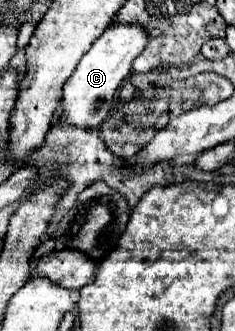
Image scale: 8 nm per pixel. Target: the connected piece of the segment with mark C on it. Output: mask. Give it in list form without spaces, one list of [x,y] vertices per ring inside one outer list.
[[[112,22],[102,36],[92,44],[92,48],[82,56],[74,74],[64,84],[64,100],[60,116],[78,128],[98,128],[110,114],[114,96],[124,82],[124,78],[132,72],[134,58],[146,48],[148,32],[140,24],[122,24]]]

